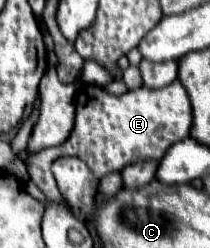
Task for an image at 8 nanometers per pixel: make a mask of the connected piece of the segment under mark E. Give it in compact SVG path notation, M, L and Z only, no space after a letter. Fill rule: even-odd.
M176 79L162 89L138 87L120 97L106 93L102 87L86 85L76 95L76 125L66 139L66 143L58 147L48 147L46 151L38 151L28 159L30 181L40 187L48 199L62 201L62 195L54 183L54 175L50 171L54 159L58 157L78 157L86 161L96 179L112 171L122 171L130 163L146 161L146 159L162 159L166 149L190 135L192 127L192 107L184 85Z

